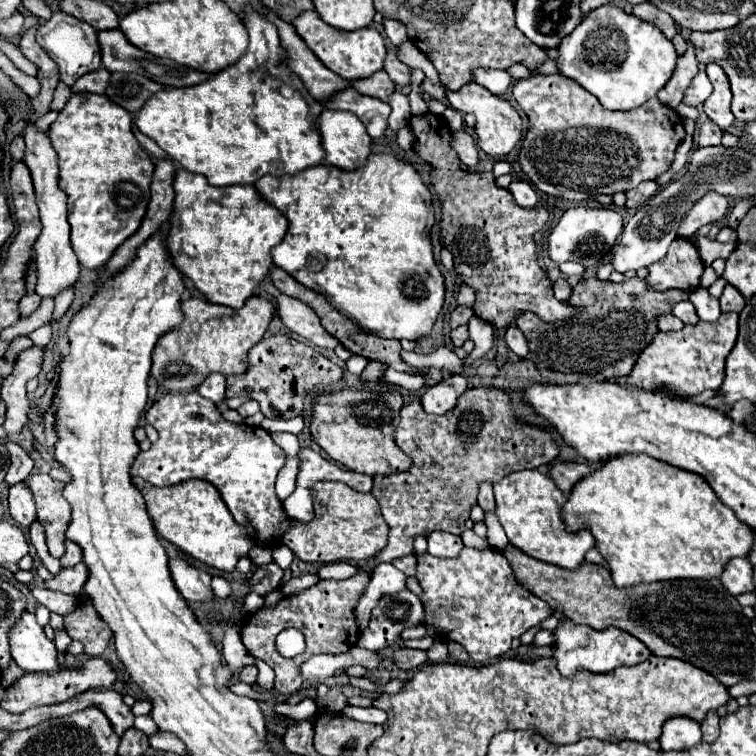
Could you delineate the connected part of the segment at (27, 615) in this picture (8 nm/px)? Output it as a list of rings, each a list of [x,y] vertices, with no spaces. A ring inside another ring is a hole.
[[[24,611],[10,635],[10,651],[14,661],[28,673],[56,673],[58,651],[36,623],[34,613]]]

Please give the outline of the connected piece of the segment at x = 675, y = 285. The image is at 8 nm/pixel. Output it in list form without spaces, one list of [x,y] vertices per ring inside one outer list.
[[[676,239],[666,257],[648,267],[646,285],[656,291],[682,289],[694,291],[700,287],[700,275],[704,271],[704,263],[698,255],[698,249],[688,239]]]

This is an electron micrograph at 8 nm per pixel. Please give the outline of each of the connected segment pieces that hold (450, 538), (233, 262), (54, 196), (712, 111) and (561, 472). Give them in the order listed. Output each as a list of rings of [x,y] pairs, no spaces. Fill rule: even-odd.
[[[434,531],[432,535],[428,535],[428,553],[434,557],[450,559],[450,557],[456,557],[462,549],[464,545],[458,535],[442,533],[442,531]]]
[[[232,185],[224,191],[224,199],[212,203],[192,203],[192,199],[180,203],[180,195],[176,195],[166,247],[176,269],[192,279],[210,303],[238,309],[268,275],[270,249],[284,239],[286,229],[286,217],[262,201],[252,185]],[[192,235],[196,235],[196,251],[192,251]]]
[[[28,125],[24,139],[26,139],[24,163],[30,167],[34,193],[40,207],[40,221],[42,221],[42,233],[34,243],[34,259],[36,259],[36,273],[38,273],[36,293],[40,297],[56,297],[58,293],[70,289],[80,275],[78,259],[70,247],[70,225],[66,221],[68,217],[66,195],[58,187],[58,163],[56,163],[58,159],[56,159],[56,151],[50,145],[48,135],[38,131],[34,125]]]
[[[710,63],[706,67],[706,75],[714,87],[712,95],[704,101],[704,113],[716,123],[720,125],[724,131],[732,125],[734,117],[730,113],[730,99],[732,99],[732,93],[730,93],[730,83],[728,83],[728,77],[724,75],[724,71],[716,65],[716,63]]]
[[[556,461],[552,467],[550,467],[550,477],[554,479],[556,487],[562,491],[562,493],[568,493],[574,483],[578,483],[582,477],[586,477],[590,473],[588,465],[584,463],[570,463],[570,461]]]

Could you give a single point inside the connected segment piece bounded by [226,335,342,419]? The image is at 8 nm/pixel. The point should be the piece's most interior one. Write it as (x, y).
(281, 370)

